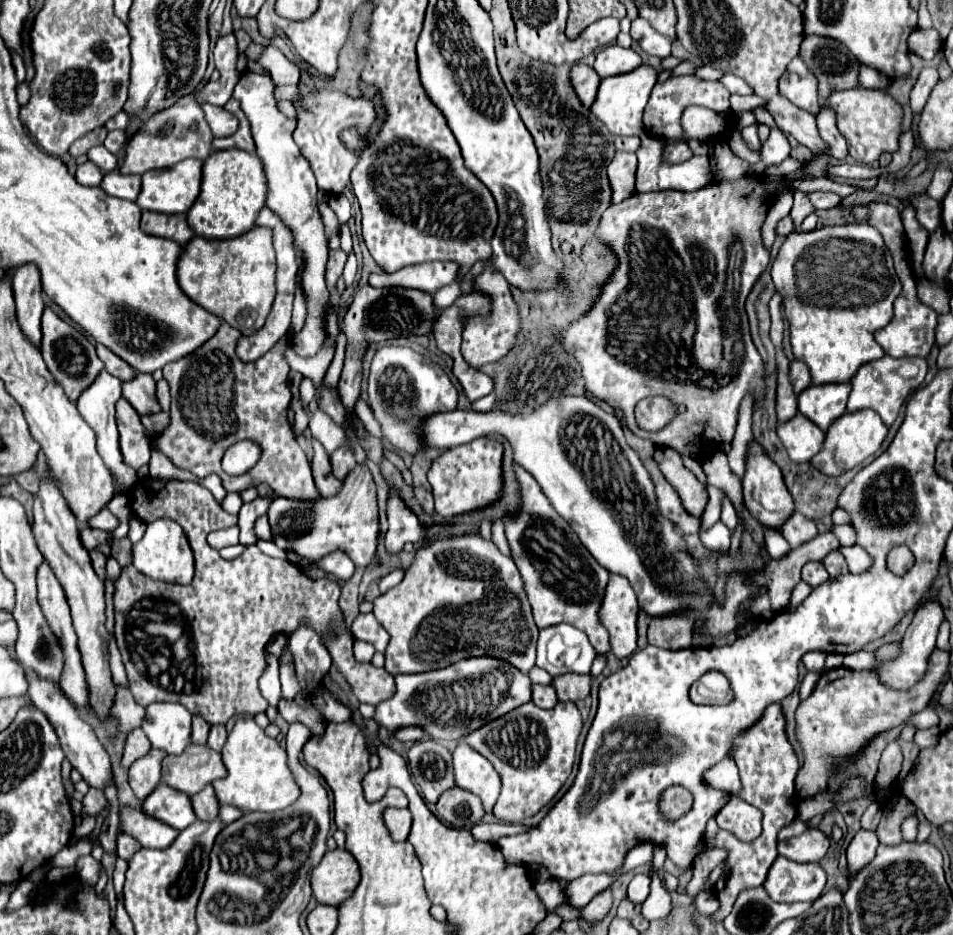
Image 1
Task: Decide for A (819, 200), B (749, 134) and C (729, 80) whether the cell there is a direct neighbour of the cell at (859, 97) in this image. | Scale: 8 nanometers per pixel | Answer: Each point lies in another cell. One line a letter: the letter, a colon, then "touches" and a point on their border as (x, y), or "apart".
A: apart
B: apart
C: apart

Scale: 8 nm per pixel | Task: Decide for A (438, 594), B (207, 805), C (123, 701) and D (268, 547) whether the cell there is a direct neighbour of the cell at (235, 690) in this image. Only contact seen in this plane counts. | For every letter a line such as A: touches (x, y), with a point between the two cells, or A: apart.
A: touches (388, 672)
B: apart
C: touches (134, 698)
D: touches (270, 556)

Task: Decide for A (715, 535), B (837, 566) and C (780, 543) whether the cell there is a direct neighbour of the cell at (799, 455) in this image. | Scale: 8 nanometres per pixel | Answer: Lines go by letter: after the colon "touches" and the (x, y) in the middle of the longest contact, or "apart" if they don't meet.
A: apart
B: apart
C: apart

